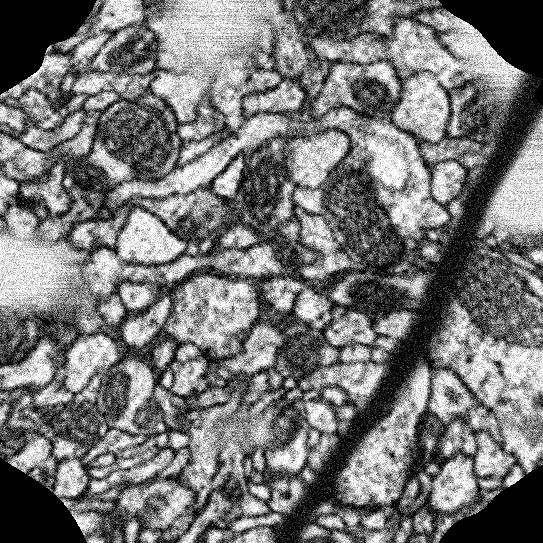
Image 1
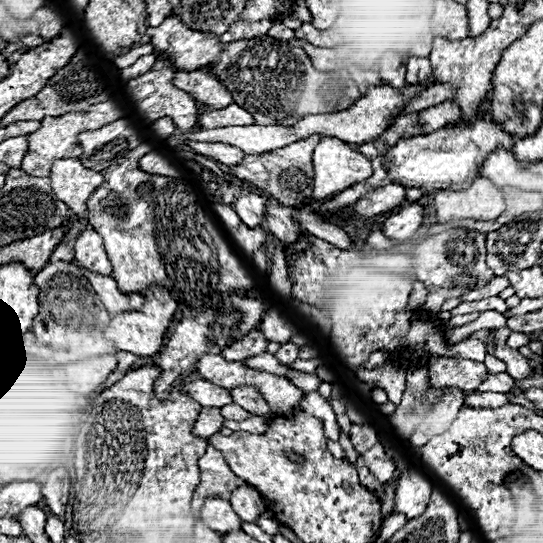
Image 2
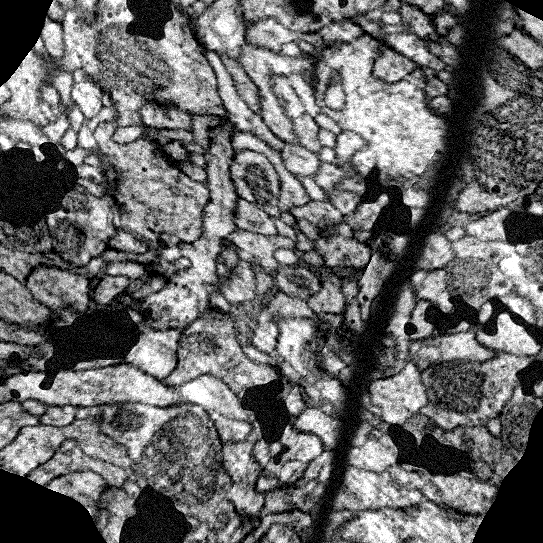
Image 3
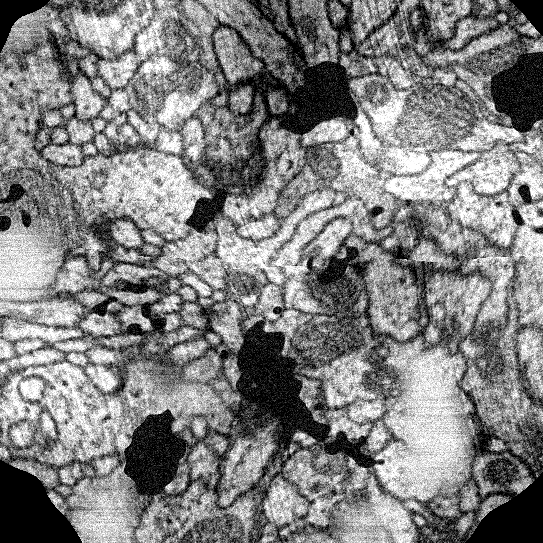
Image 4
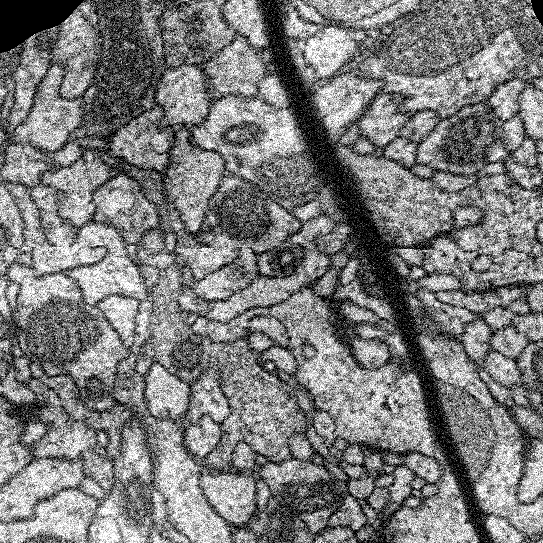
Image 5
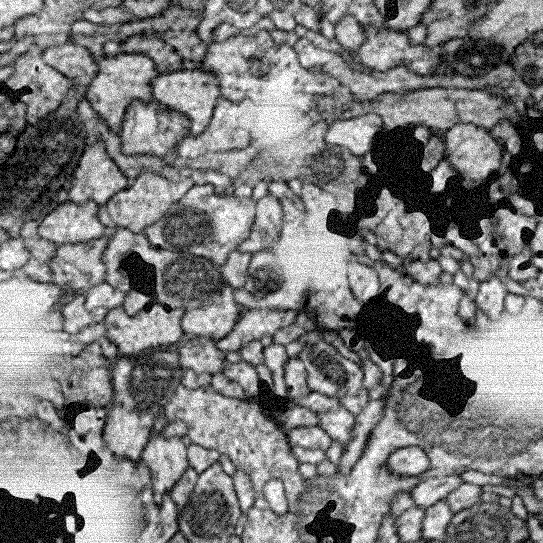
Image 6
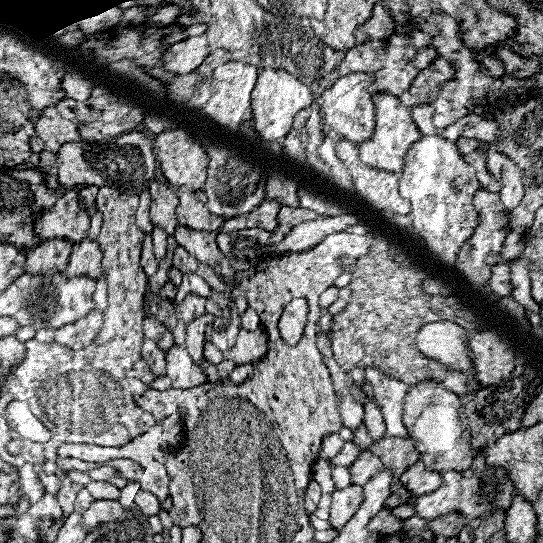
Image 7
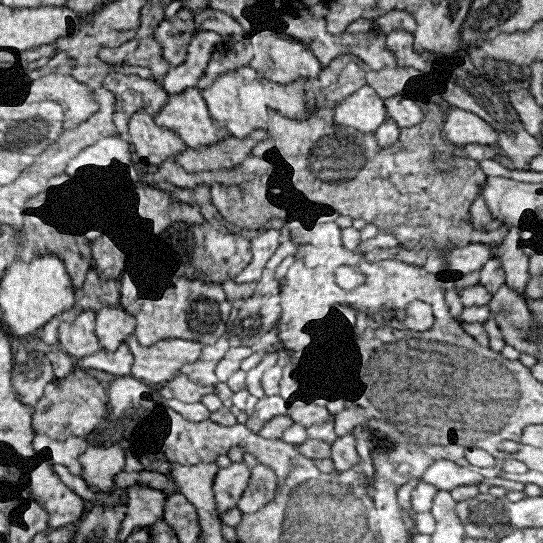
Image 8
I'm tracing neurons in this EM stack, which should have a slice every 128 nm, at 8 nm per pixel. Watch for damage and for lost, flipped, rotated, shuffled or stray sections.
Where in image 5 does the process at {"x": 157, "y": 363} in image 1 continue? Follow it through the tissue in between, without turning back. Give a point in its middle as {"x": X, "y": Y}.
{"x": 302, "y": 448}

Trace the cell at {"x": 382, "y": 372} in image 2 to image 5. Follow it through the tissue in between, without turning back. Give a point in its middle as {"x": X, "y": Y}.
{"x": 375, "y": 355}

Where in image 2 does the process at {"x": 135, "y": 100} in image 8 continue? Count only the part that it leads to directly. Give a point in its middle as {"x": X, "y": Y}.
{"x": 52, "y": 142}

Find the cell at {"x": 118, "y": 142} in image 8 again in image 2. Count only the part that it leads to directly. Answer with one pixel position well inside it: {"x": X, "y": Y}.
{"x": 107, "y": 145}

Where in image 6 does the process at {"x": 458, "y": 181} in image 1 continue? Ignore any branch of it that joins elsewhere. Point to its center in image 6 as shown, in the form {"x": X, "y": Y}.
{"x": 101, "y": 296}

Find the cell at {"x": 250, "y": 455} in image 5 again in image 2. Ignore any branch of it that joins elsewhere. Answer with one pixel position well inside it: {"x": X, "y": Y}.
{"x": 401, "y": 228}

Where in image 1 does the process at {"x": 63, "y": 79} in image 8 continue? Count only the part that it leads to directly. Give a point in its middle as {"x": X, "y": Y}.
{"x": 336, "y": 0}

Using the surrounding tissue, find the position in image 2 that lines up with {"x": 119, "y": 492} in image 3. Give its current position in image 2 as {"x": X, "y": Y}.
{"x": 293, "y": 23}

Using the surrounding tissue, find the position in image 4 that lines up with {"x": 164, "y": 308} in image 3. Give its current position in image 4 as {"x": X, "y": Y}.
{"x": 278, "y": 151}

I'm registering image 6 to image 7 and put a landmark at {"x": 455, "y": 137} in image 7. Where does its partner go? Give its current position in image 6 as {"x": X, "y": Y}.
{"x": 217, "y": 47}

